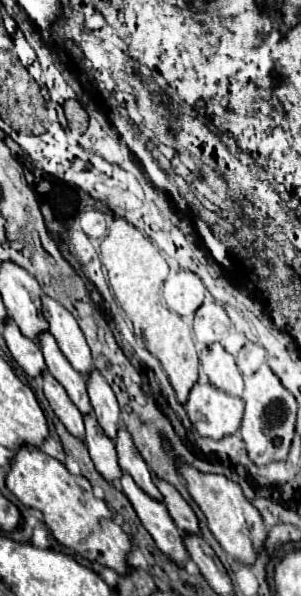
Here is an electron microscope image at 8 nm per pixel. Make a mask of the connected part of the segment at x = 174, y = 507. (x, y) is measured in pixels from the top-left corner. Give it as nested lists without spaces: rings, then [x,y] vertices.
[[[154,478],[154,480],[156,480],[158,490],[160,490],[162,496],[164,496],[164,504],[166,504],[172,520],[176,522],[176,526],[178,526],[184,534],[200,534],[198,518],[196,518],[192,506],[180,496],[180,492],[178,492],[174,486],[170,486],[168,482],[158,480],[158,478]]]

